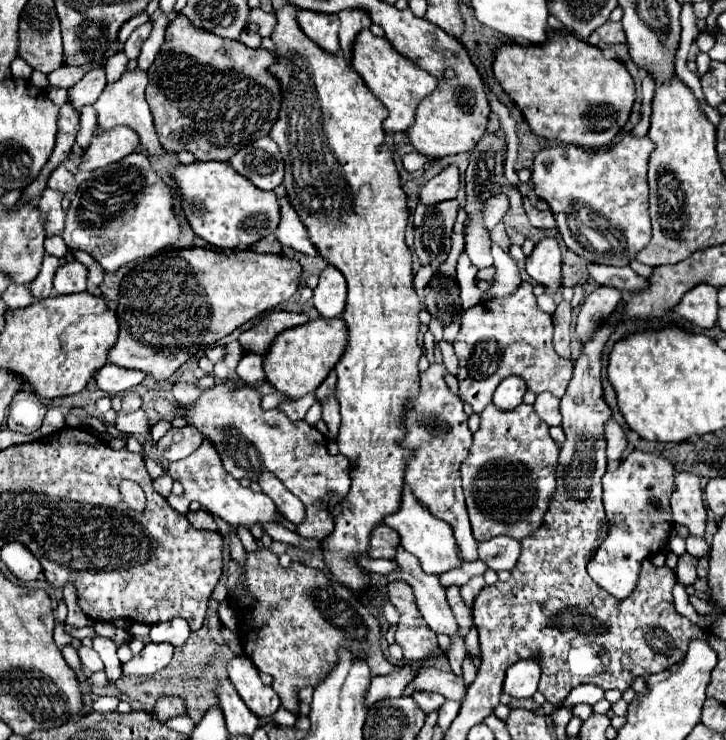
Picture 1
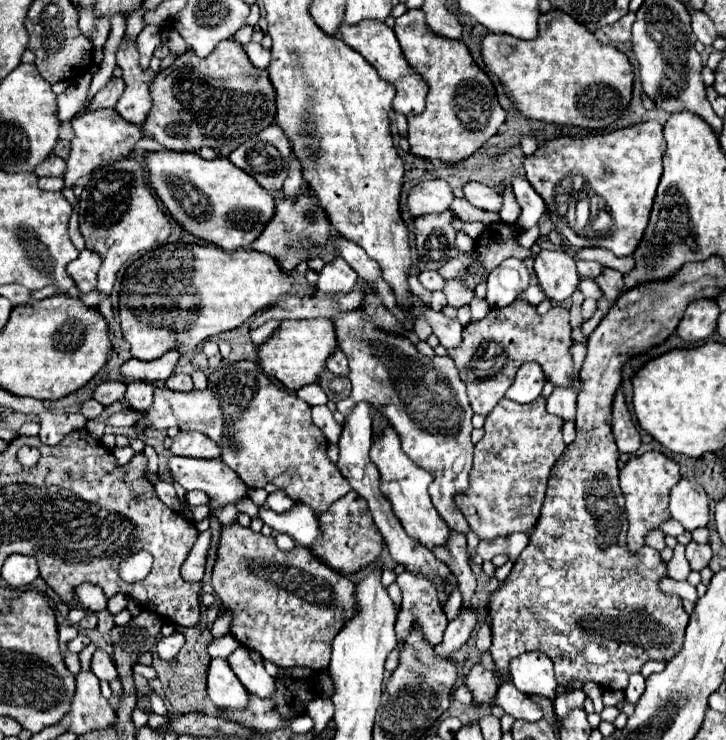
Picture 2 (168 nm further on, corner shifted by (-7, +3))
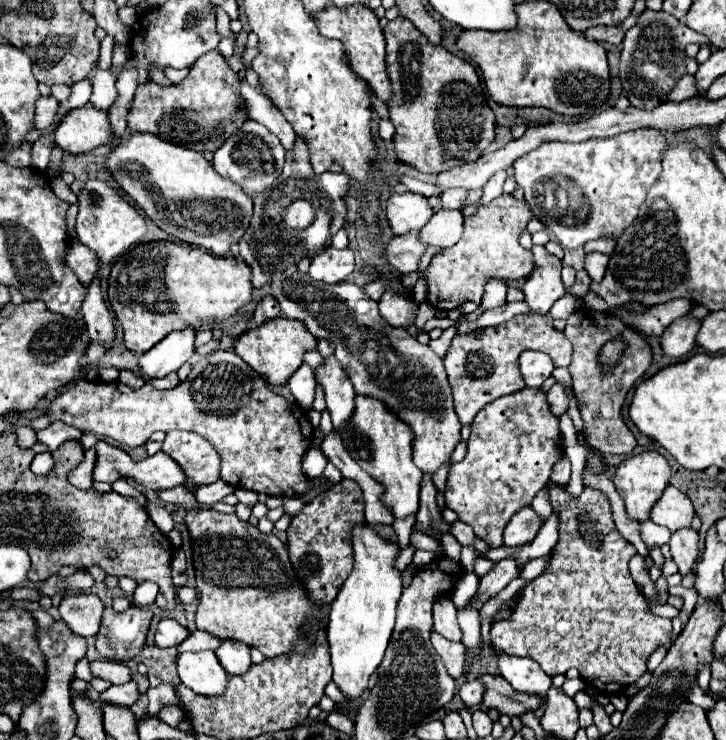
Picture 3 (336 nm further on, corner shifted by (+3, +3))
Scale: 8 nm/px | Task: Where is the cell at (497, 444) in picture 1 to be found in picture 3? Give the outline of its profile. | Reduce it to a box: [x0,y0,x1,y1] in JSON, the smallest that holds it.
[444,388,562,548]

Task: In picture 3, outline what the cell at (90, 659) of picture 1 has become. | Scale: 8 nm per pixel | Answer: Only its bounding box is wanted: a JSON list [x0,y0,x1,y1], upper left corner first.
[90,660,130,684]

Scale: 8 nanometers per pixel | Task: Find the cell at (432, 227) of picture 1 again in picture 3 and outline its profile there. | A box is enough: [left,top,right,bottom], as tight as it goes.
[386,232,426,274]

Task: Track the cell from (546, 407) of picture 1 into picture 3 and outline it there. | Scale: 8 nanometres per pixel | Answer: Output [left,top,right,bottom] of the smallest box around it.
[548,384,568,416]

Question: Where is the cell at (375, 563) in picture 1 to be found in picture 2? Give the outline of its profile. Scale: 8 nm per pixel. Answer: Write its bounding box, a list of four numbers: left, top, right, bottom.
[258,504,320,546]

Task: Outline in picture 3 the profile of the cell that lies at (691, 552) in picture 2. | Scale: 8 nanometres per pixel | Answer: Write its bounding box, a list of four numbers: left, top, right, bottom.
[668,528,700,574]

